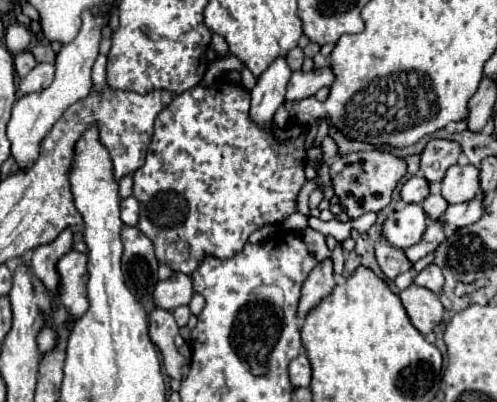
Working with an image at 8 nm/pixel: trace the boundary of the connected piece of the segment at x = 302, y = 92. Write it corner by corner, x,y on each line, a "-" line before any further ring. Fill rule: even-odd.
323,68
323,70
311,70
311,72
293,72
291,80
287,84
287,102
295,102
295,100
303,100
313,96
319,88
323,86
331,86
333,82
333,74
331,68

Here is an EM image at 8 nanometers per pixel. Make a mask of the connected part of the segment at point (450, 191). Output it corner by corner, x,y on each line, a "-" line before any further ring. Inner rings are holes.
451,166
441,182
441,196
449,204
469,202
479,194
479,168
467,166

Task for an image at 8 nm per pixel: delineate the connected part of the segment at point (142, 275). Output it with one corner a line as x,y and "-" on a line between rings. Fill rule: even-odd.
123,226
123,276
127,288
139,298
149,298
157,284
157,258
153,252
153,242
137,228

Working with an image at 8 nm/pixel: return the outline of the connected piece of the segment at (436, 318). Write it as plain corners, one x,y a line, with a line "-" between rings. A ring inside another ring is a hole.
411,284
409,288
399,292
399,298
401,298
401,304
403,304
411,324
421,334
429,334
441,322
441,318
445,314
445,308
439,302
439,296
427,288

